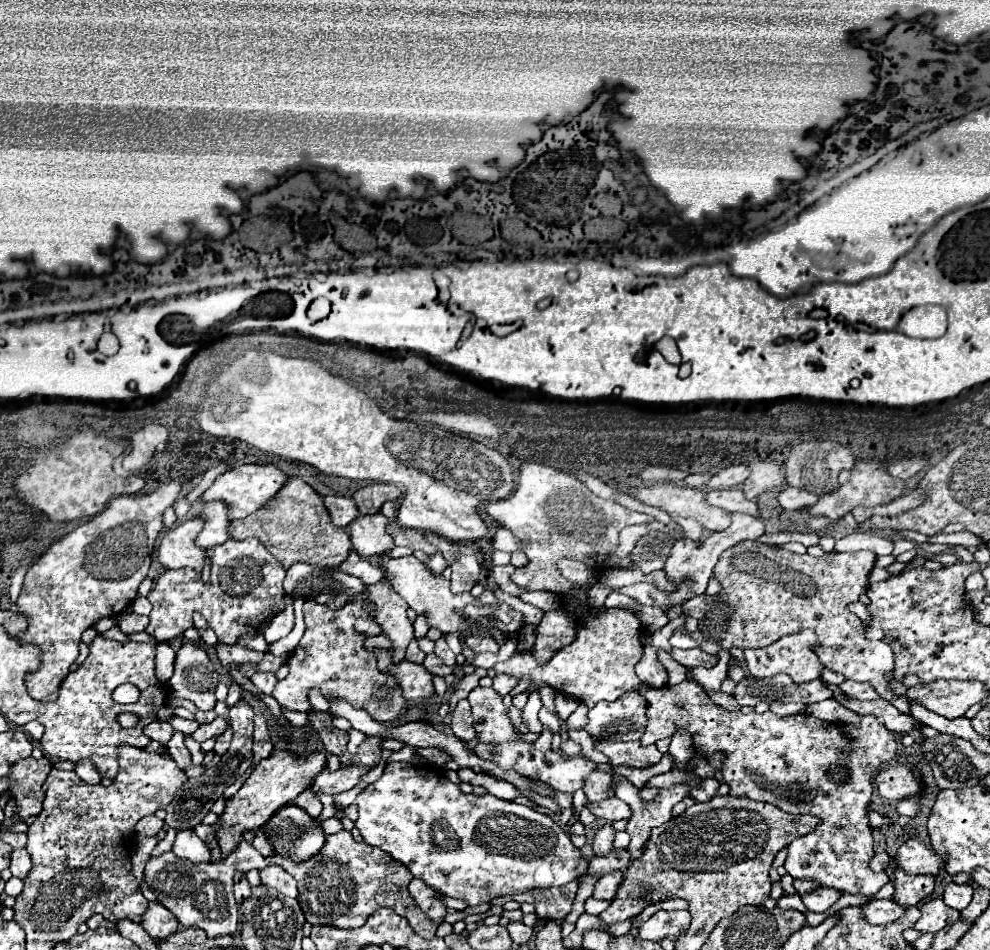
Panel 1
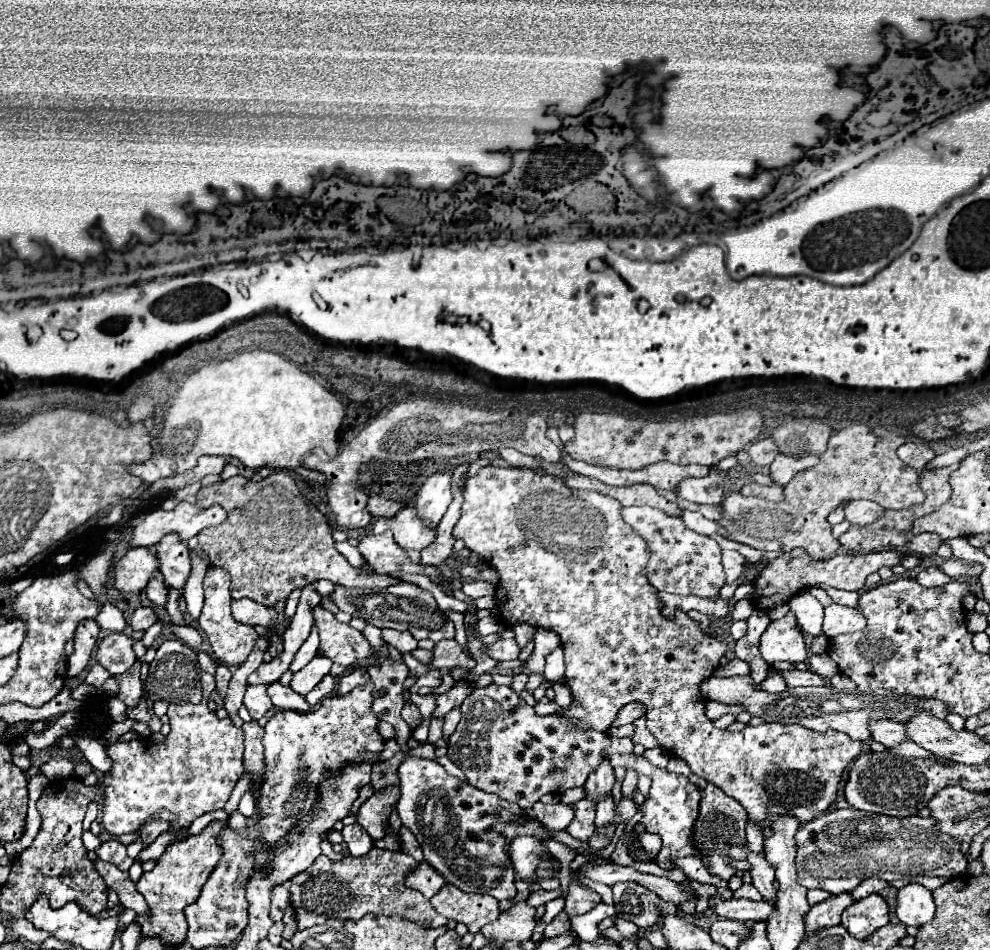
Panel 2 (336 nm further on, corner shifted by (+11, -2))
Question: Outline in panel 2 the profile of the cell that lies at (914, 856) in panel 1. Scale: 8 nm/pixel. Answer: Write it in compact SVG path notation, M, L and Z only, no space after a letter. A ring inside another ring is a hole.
M842 892L842 894L834 894L830 898L826 898L820 904L814 904L808 914L804 916L804 924L806 924L806 934L814 934L818 928L822 926L834 926L840 924L840 916L842 912L852 906L854 898L850 892Z

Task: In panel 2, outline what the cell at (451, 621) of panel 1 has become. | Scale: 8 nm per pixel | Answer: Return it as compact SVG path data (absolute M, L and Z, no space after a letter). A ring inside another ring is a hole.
M274 472L268 478L260 480L260 482L252 482L246 480L244 476L234 476L230 480L222 480L220 484L212 484L200 490L200 498L198 498L198 506L212 506L212 504L220 504L226 508L228 518L226 522L222 522L216 528L204 528L196 538L200 542L200 546L208 552L210 562L214 566L222 566L228 570L230 574L230 590L232 590L232 598L252 598L260 604L272 606L280 600L286 600L290 596L292 590L302 588L314 580L330 580L334 584L342 584L348 588L370 588L370 590L378 590L378 588L388 588L392 584L400 584L398 578L392 576L382 576L374 570L366 570L362 568L354 568L336 548L334 548L334 538L332 538L332 530L324 518L324 514L320 514L320 510L300 494L294 478L290 474L284 472Z

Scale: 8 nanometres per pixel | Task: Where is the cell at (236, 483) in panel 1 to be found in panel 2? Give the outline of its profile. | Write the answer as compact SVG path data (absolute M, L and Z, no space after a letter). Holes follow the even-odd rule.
M180 502L174 510L166 512L156 508L140 518L132 528L130 546L154 546L162 536L178 532L184 542L196 536L200 530L210 526L220 526L224 522L226 510L222 506L210 506L200 510L200 506L190 502Z

